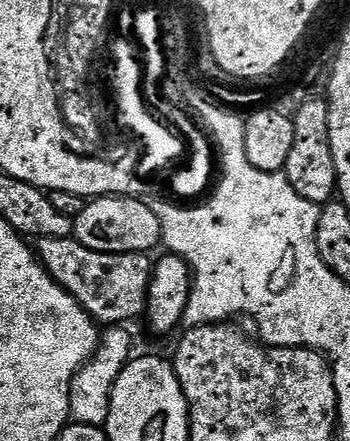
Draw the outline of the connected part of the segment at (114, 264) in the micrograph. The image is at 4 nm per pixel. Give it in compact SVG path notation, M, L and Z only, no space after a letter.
M74 236L53 239L40 237L37 256L49 275L100 326L122 326L134 317L142 318L147 307L147 292L151 286L153 261L145 253L106 253L85 247Z

